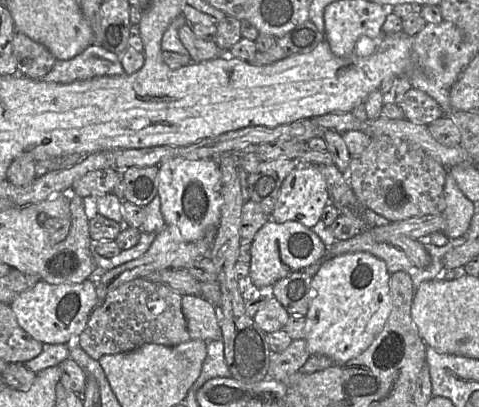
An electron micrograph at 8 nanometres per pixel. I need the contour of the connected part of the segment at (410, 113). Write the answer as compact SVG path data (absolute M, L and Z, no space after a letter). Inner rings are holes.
M413 87L398 96L396 104L403 110L405 118L415 124L428 126L445 115L440 105L432 97Z

